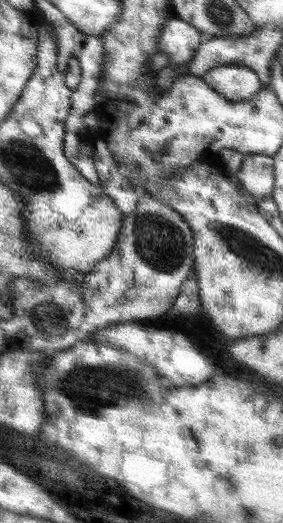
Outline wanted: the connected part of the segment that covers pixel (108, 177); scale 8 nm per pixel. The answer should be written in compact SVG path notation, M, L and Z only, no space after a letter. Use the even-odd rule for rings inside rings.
M104 139L94 140L94 164L98 177L100 178L100 186L103 191L115 201L115 205L127 216L135 211L137 206L138 195L136 189L131 186L126 180L126 177L121 176L118 172L118 167L115 165L112 154L107 147L107 142Z

